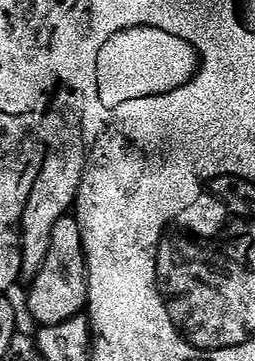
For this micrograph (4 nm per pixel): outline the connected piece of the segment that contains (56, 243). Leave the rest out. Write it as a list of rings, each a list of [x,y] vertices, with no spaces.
[[[74,216],[63,217],[53,231],[49,255],[27,293],[27,309],[36,326],[56,325],[80,316],[87,307],[87,256],[81,239],[81,227]]]

